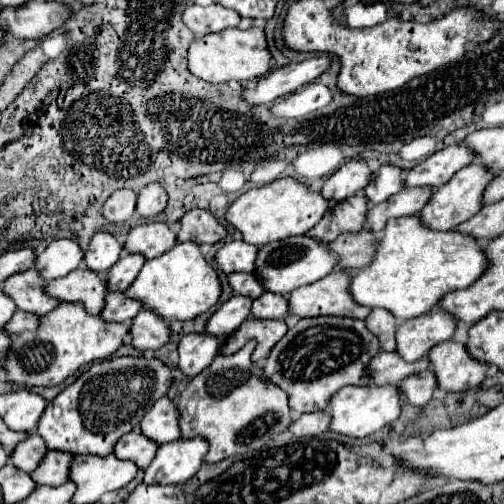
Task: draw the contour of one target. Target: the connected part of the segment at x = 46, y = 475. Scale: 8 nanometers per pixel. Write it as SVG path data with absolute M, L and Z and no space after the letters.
M49 450L43 462L31 472L31 478L37 484L59 486L61 482L69 480L69 462L73 462L73 454L61 454L61 450Z

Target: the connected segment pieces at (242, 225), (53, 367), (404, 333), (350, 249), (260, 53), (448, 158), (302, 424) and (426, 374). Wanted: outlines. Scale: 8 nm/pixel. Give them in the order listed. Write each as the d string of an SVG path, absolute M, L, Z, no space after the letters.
M279 178L267 186L247 190L227 210L227 220L243 234L247 244L265 246L267 242L285 240L287 236L307 234L331 208L331 202L321 198L321 192L313 192L309 186L295 178Z
M67 302L57 306L41 318L41 326L35 332L21 332L13 338L5 360L7 380L23 386L53 386L73 376L77 370L101 362L117 352L123 338L129 334L127 324L101 322L101 314L85 314L79 302Z
M431 310L423 316L399 322L397 326L397 354L407 362L415 362L437 346L437 342L451 340L457 330L457 320L445 310Z
M361 230L357 234L341 234L331 242L331 250L339 254L339 264L345 270L359 272L373 262L373 242L377 242L377 234Z
M227 28L217 34L207 34L195 38L187 52L189 72L209 84L229 82L229 80L253 80L265 76L271 70L271 54L267 50L265 32L261 28Z
M451 144L409 170L405 186L443 186L455 172L471 162L473 150L465 150L465 144Z
M309 412L309 414L299 414L295 416L291 430L295 436L319 436L329 432L329 414L325 412Z
M423 370L419 374L409 376L405 382L399 384L401 394L403 394L403 404L413 404L413 406L425 406L437 388L437 380L433 370Z

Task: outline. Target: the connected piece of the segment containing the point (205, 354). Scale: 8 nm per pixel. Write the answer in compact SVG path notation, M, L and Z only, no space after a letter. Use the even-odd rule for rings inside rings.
M193 332L183 336L177 348L179 370L187 376L199 374L219 354L219 346L221 340L209 332Z

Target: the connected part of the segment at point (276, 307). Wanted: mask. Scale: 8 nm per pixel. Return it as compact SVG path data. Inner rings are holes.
M265 292L257 300L253 300L251 316L285 320L289 316L289 302L285 302L285 296L281 296L281 294Z

